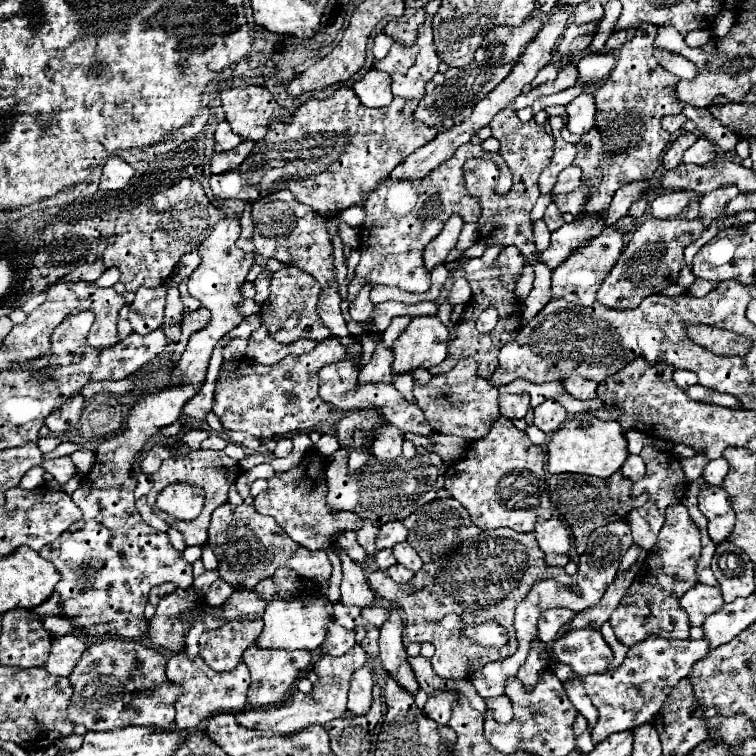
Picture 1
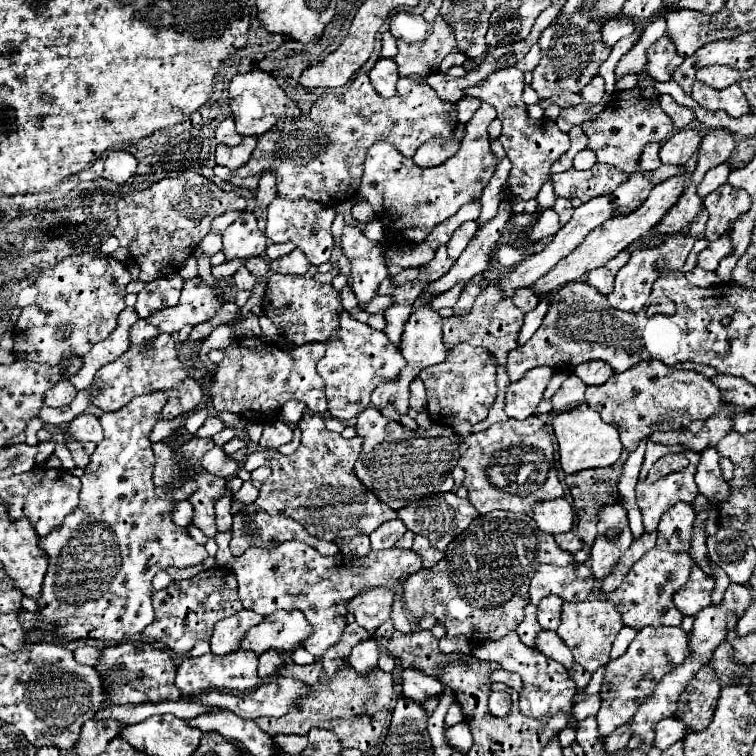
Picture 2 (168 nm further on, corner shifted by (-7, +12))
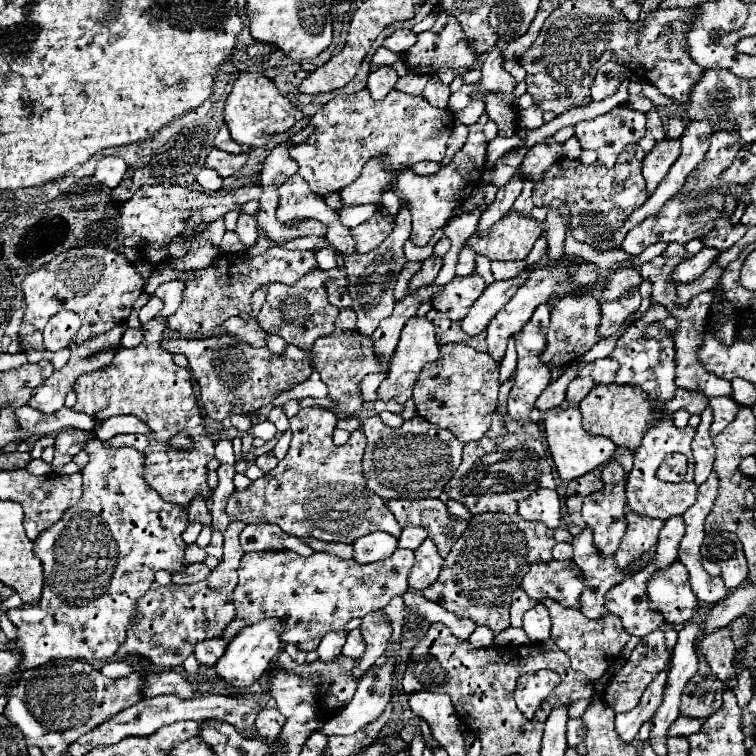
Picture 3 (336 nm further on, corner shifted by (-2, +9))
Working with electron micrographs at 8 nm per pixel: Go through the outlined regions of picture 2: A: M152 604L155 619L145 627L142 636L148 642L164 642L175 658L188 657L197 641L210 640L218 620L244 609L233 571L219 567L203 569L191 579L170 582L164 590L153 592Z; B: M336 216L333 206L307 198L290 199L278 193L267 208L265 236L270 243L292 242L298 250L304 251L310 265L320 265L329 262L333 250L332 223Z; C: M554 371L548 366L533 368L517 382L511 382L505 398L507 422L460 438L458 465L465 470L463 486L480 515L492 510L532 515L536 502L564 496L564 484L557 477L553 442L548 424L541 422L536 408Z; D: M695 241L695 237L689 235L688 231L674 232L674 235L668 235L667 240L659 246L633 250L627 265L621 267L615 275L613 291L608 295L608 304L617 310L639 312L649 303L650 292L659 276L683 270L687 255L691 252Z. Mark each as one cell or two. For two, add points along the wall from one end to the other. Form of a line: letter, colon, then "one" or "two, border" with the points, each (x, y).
A: one
B: one
C: two, border (535, 415), (529, 415), (525, 419), (508, 418)
D: one

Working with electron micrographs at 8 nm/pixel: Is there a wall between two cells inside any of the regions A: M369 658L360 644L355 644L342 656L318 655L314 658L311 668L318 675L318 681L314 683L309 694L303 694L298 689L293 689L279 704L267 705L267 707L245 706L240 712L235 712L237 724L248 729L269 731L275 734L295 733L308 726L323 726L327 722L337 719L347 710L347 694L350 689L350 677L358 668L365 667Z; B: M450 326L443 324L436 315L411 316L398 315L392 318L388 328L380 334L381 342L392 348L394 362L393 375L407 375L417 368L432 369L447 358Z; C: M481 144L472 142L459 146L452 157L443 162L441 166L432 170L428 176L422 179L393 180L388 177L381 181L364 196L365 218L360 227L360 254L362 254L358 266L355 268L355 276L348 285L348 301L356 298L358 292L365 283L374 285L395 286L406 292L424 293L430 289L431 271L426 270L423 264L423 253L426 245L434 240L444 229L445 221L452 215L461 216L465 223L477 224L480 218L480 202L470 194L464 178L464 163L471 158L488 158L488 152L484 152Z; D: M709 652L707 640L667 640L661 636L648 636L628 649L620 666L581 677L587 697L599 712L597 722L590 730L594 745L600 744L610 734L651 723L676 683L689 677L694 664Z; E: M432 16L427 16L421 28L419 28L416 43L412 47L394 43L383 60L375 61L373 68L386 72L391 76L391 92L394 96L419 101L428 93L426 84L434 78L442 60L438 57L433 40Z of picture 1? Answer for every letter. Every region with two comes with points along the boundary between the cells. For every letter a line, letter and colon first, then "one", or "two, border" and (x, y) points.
A: one
B: two, border (412, 318), (401, 332), (391, 346)
C: one
D: one
E: one

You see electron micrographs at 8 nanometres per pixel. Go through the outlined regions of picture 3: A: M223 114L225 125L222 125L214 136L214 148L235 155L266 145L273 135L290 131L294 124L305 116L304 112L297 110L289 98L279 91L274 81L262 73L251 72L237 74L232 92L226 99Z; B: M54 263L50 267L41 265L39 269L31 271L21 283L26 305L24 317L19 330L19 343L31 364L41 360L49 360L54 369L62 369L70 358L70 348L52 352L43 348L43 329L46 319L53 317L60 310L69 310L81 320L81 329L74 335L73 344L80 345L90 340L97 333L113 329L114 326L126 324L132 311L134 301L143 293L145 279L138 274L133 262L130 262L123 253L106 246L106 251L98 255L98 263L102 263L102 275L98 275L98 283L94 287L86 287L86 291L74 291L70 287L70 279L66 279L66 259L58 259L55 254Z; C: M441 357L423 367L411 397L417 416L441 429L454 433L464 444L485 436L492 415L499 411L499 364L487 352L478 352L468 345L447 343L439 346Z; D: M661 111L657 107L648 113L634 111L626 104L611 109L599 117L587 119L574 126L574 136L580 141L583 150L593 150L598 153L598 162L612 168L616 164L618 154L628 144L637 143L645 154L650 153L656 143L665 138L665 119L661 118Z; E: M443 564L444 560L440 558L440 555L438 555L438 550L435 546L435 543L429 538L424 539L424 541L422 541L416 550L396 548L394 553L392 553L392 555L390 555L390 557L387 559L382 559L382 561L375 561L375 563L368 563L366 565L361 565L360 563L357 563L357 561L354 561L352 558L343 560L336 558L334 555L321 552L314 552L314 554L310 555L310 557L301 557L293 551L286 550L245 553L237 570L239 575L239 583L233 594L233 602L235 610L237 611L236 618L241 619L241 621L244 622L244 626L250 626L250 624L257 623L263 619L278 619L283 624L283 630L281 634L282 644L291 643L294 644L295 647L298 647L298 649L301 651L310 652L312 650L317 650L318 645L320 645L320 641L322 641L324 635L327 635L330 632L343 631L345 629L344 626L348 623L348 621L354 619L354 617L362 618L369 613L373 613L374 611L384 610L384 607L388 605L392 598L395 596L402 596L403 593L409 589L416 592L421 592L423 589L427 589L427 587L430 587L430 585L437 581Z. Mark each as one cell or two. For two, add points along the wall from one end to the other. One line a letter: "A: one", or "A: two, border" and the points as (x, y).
A: two, border (225, 124), (229, 135), (246, 150)
B: one
C: one
D: two, border (645, 114), (645, 132), (637, 142)
E: two, border (414, 550), (414, 561), (407, 580), (409, 588)

